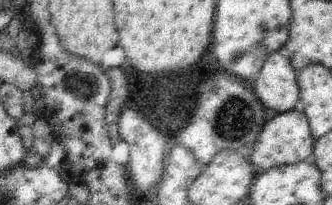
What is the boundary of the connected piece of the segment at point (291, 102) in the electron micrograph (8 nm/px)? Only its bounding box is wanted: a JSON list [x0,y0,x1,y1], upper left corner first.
[251,52,299,114]

